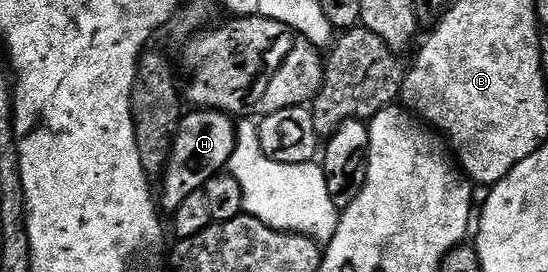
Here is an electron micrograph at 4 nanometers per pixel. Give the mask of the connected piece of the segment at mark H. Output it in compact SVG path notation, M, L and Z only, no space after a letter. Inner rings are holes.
M195 108L195 113L187 112L178 123L174 133L174 142L170 145L170 157L166 160L162 177L162 197L160 193L160 209L163 214L172 215L188 195L202 192L204 183L229 166L236 140L236 121L231 114L220 113L217 109Z

